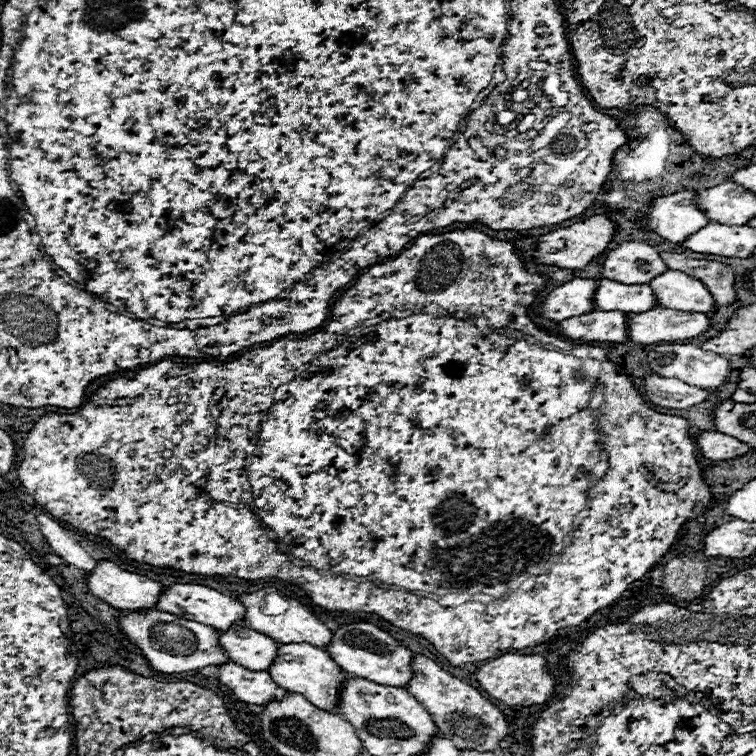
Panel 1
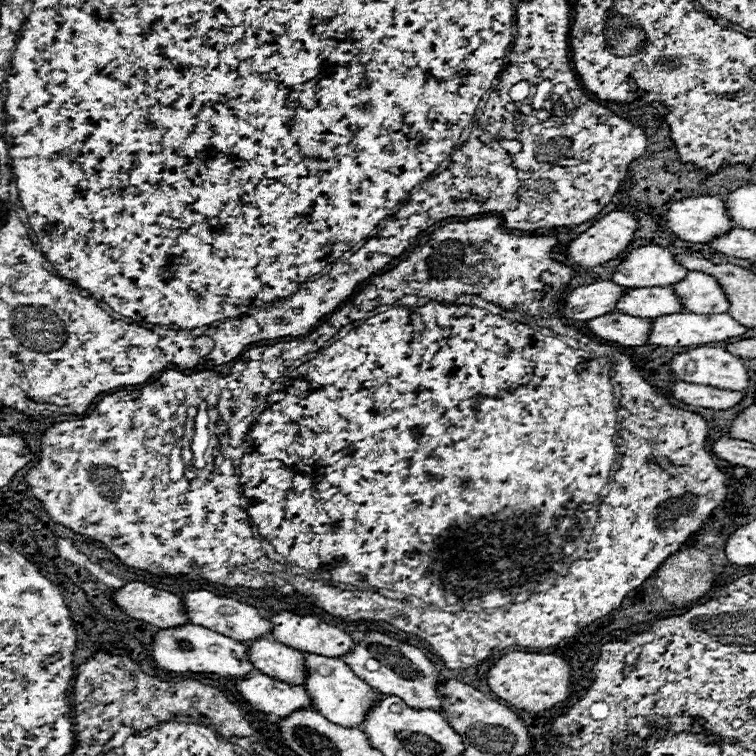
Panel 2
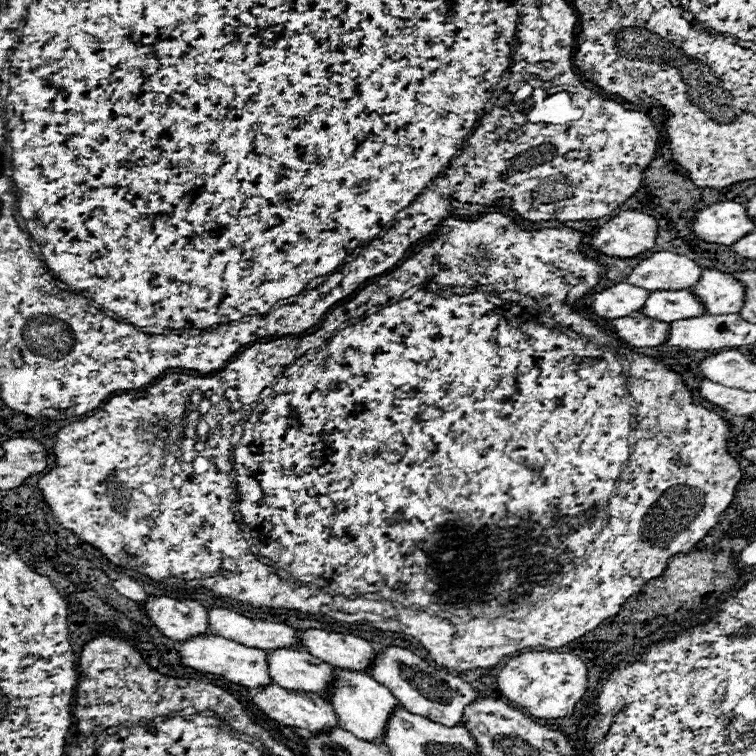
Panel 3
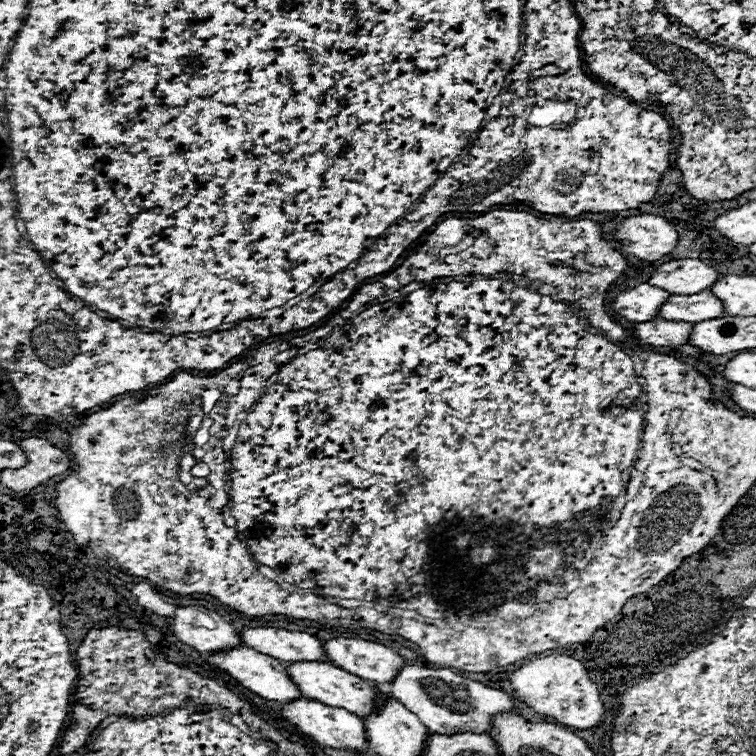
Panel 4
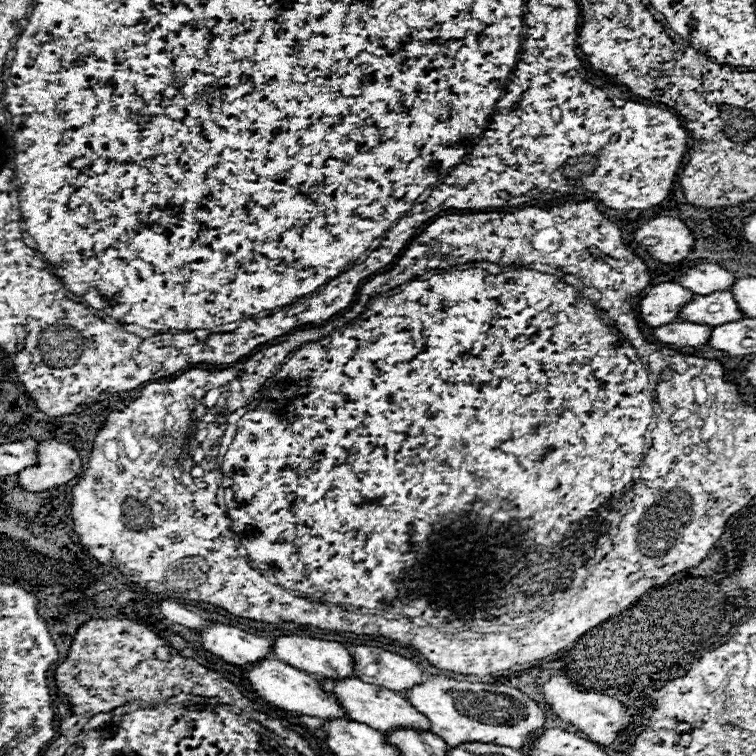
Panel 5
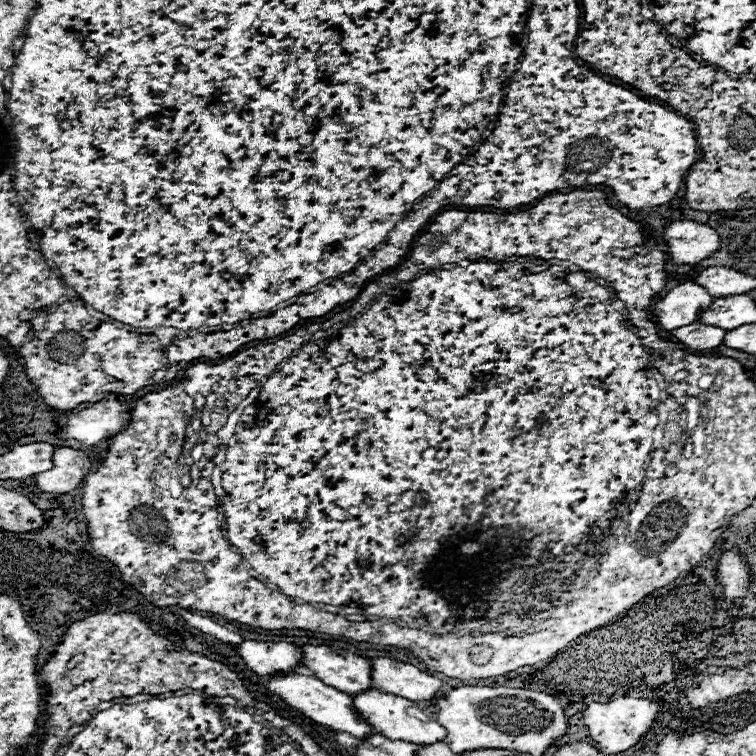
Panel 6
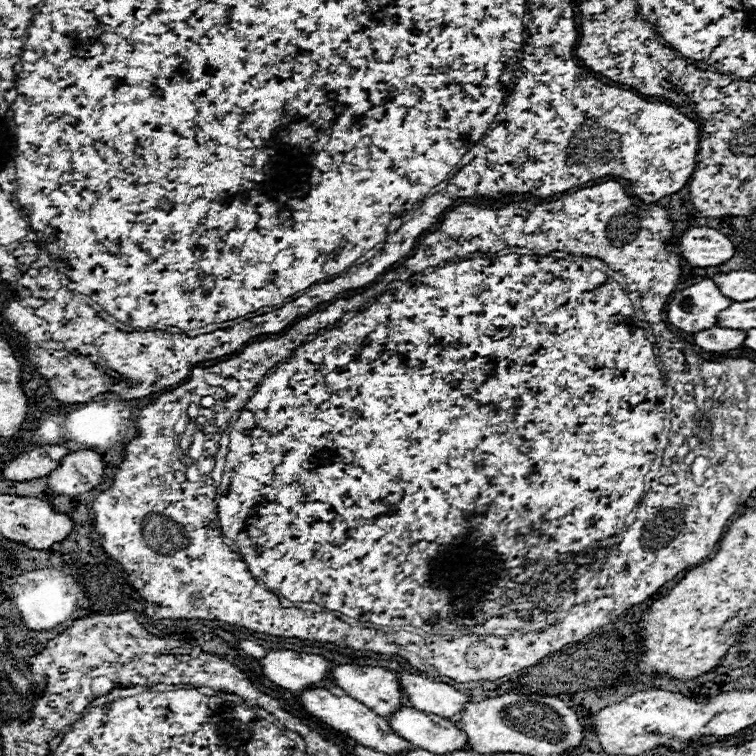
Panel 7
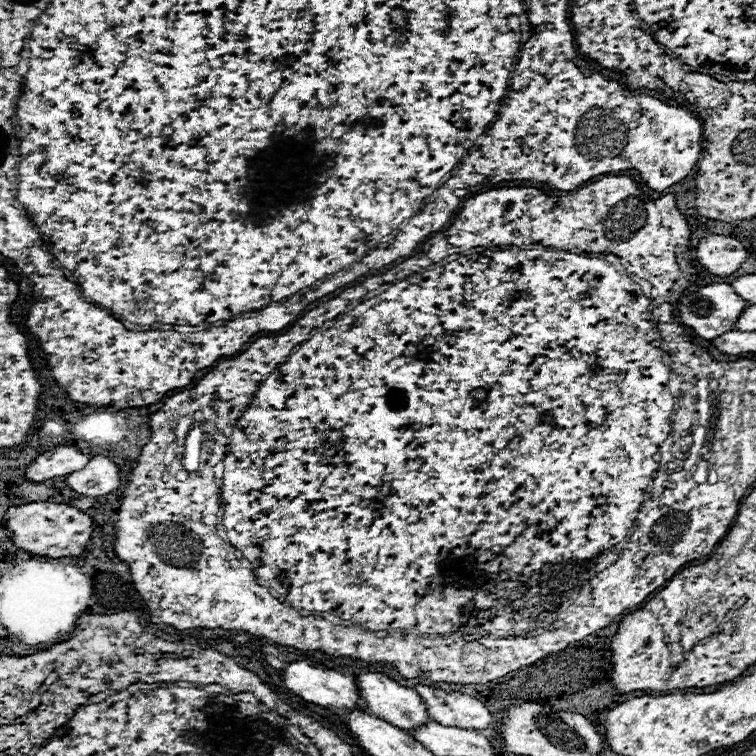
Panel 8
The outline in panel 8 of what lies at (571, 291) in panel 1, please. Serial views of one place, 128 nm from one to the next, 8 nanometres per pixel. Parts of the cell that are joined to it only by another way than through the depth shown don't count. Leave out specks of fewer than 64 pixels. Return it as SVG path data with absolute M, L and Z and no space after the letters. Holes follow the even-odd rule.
M714 282L714 284L702 286L694 292L688 292L676 304L680 322L686 324L688 328L692 328L698 336L702 336L706 340L712 340L714 336L720 336L722 332L728 332L730 328L734 328L734 322L738 320L738 316L742 314L742 308L746 308L746 306L748 306L748 302L742 300L734 292L734 288L724 282Z

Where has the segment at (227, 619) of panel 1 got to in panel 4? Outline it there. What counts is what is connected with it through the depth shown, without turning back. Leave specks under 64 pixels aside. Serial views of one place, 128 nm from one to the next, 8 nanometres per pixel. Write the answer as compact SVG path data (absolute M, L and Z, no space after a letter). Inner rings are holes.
M238 628L242 642L256 652L278 656L282 662L296 660L326 660L322 642L306 632L290 632L286 628Z

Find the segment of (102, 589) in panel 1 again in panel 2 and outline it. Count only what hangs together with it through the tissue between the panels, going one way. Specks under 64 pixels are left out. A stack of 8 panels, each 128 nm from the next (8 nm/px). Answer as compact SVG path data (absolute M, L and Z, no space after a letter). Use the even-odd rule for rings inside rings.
M126 582L122 588L112 592L112 600L124 614L156 628L188 624L180 596L152 588L144 582Z

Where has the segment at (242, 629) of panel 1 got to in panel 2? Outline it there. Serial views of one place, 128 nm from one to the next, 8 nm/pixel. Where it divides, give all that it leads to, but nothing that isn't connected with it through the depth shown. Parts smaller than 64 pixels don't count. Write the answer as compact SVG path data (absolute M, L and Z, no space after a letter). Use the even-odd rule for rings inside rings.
M256 638L248 642L250 662L258 672L286 680L286 684L304 684L304 660L302 652L280 644L272 638Z

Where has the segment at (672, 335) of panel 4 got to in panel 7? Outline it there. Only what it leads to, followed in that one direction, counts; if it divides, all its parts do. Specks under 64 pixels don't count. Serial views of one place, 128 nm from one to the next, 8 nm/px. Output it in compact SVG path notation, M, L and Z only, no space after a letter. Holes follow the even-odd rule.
M714 326L714 328L708 328L706 332L692 334L692 338L694 338L694 344L706 352L728 352L742 346L746 332Z

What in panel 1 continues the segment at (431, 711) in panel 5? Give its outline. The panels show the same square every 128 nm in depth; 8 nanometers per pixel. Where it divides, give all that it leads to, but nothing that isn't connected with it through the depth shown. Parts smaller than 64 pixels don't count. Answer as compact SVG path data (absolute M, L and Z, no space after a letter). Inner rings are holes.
M354 622L354 624L342 624L332 630L332 640L324 648L334 656L334 662L352 676L362 676L368 680L374 680L376 684L390 684L404 688L412 676L410 660L412 652L406 650L398 640L394 640L388 632L382 628L370 624L370 622ZM358 638L358 648L352 648L352 644Z

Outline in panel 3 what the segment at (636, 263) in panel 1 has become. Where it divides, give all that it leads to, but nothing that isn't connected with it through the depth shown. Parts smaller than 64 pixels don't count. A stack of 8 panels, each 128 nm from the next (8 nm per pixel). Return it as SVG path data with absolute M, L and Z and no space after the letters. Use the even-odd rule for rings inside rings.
M658 250L640 260L640 264L626 276L626 282L654 290L654 288L692 288L700 280L702 268L680 254Z

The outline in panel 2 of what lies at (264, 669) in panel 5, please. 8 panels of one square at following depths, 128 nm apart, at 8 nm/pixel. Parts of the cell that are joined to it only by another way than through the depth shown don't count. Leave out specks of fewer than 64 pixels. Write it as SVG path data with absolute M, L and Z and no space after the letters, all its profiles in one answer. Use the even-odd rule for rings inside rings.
M196 624L154 630L152 654L154 662L166 672L210 672L218 676L250 676L254 672L244 644Z

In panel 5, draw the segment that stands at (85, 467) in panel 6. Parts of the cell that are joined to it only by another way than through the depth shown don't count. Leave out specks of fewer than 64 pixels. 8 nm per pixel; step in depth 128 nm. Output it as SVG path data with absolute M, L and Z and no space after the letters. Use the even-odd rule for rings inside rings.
M56 440L38 442L38 464L18 474L18 484L28 492L42 492L62 486L82 472L78 452Z

